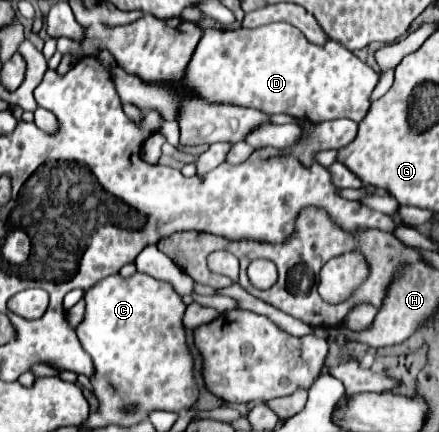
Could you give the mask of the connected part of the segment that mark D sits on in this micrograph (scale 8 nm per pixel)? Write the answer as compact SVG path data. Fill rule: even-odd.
M277 22L261 26L255 30L235 28L235 30L205 30L181 80L171 82L145 82L139 76L129 76L121 68L113 68L113 82L121 102L131 102L141 110L159 108L165 120L177 120L181 112L183 98L199 98L207 104L239 104L245 108L255 108L265 114L289 114L307 122L325 122L335 118L351 118L361 122L369 110L369 96L379 82L379 74L373 72L363 60L359 60L351 50L347 50L337 40L327 40L325 44L311 44L295 26Z

